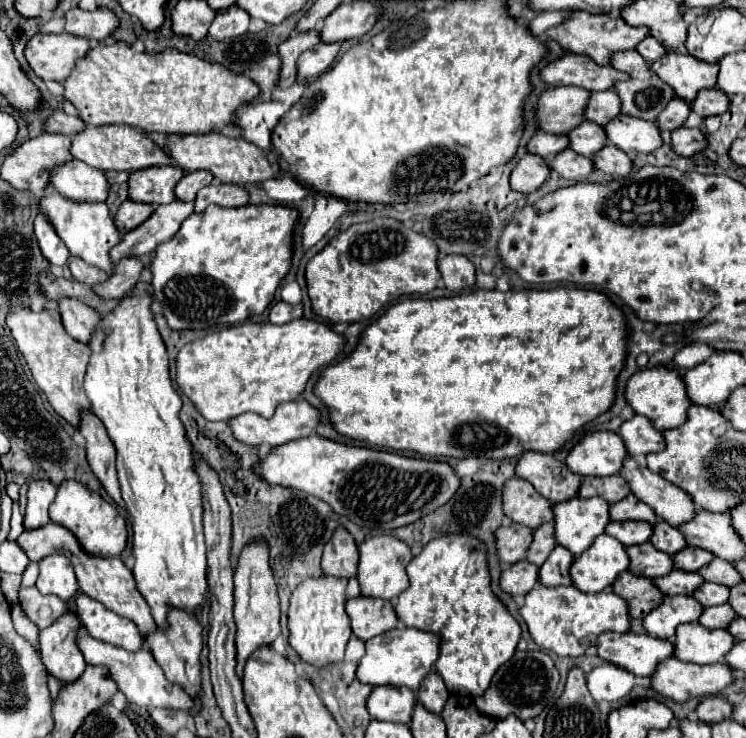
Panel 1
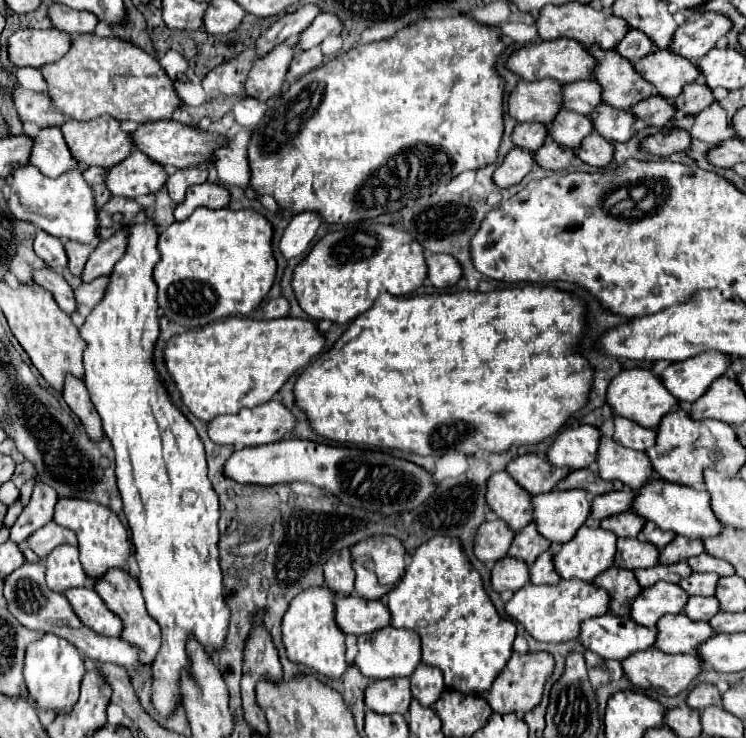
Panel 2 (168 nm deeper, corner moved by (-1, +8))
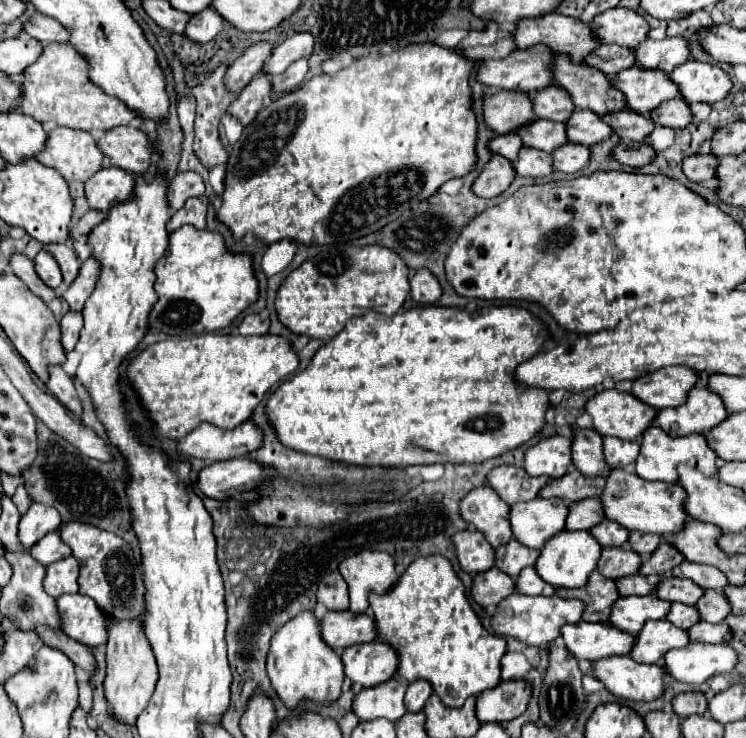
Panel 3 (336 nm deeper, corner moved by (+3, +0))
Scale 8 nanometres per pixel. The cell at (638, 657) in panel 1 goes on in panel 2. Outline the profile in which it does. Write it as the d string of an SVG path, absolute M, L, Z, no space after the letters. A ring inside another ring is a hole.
M613 614L597 616L581 624L581 642L603 660L625 660L635 652L647 650L657 640L657 628L645 628L631 618Z

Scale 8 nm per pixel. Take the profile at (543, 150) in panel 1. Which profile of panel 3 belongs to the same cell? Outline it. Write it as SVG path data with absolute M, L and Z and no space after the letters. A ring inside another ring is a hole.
M503 134L503 136L495 136L487 148L493 152L493 154L499 154L507 160L517 160L517 152L521 148L521 138L517 134Z

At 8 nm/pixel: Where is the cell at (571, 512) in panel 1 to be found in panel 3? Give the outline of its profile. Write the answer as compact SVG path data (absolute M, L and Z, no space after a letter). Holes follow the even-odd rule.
M535 498L513 504L509 508L509 522L513 538L529 548L543 548L543 544L565 530L567 502L561 498Z

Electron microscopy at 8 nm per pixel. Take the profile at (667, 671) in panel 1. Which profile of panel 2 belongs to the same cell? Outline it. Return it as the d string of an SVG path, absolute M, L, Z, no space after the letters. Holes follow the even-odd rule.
M649 648L643 652L637 652L623 662L625 676L637 686L643 688L643 682L649 682L651 688L655 688L659 694L665 696L677 696L679 692L687 690L689 684L701 674L701 658L697 654L665 654L659 648Z

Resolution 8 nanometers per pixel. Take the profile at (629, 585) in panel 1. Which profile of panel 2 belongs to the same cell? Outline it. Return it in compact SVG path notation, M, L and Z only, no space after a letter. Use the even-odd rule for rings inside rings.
M621 566L605 570L601 576L597 576L595 584L611 594L611 612L617 616L629 616L633 600L643 592L635 574Z

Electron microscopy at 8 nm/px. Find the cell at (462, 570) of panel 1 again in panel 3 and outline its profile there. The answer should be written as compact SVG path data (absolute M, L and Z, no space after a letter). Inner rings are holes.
M425 556L413 560L405 574L399 578L399 582L385 594L369 594L369 606L375 618L377 628L377 642L385 642L395 648L399 654L399 666L397 676L405 678L407 682L413 682L417 678L423 678L431 682L433 692L441 698L441 702L447 708L461 708L461 704L475 694L481 694L489 688L495 688L501 678L501 666L499 660L505 654L505 638L489 634L479 616L469 606L469 600L465 596L463 584L457 578L453 566L443 556Z

